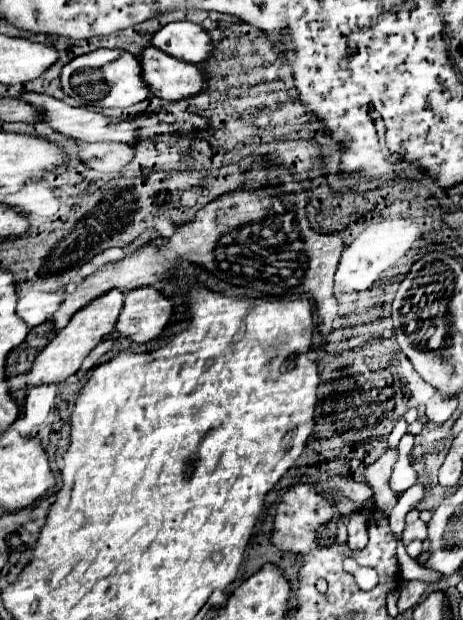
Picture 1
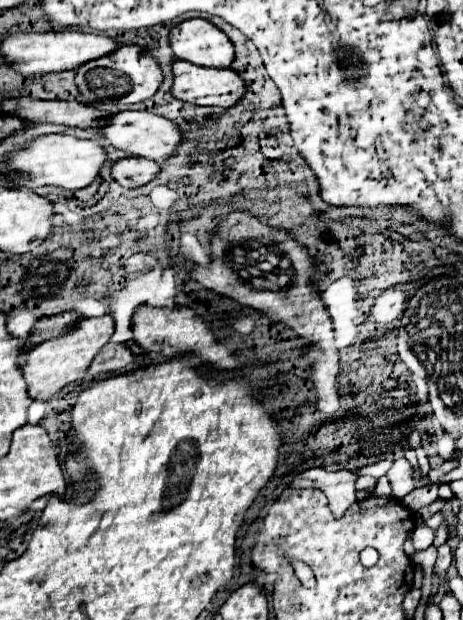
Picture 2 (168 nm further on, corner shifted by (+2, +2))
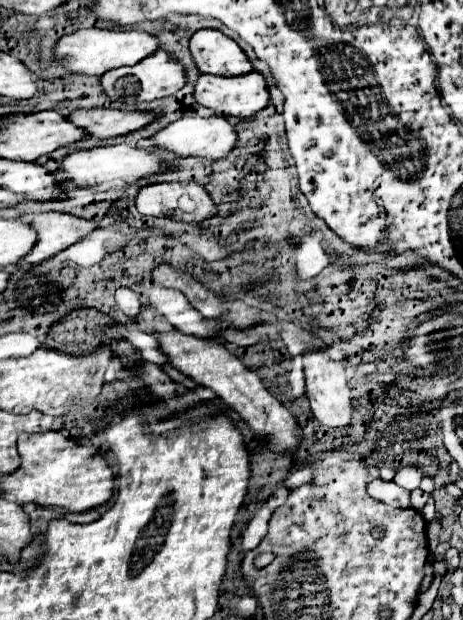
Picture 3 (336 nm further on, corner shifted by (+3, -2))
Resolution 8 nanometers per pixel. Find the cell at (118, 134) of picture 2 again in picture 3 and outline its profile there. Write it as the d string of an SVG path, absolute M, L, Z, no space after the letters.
M211 116L211 118L181 118L171 122L169 126L161 128L159 132L151 134L149 140L155 144L155 148L163 152L171 152L181 158L223 158L229 154L229 150L235 146L237 136L233 126L223 116Z

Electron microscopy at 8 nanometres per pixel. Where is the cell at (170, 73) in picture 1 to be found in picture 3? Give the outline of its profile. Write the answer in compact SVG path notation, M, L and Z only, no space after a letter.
M249 72L249 74L241 74L241 76L231 76L231 78L199 74L193 98L195 98L197 104L201 104L205 108L211 108L217 114L237 116L237 118L249 118L249 116L253 116L255 112L259 112L261 108L265 108L269 104L269 92L267 92L265 80L257 72Z

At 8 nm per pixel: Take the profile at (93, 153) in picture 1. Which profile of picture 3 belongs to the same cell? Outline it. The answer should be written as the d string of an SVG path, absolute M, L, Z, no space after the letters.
M159 182L139 188L135 206L145 216L175 216L183 222L201 222L215 216L207 190L195 182Z

